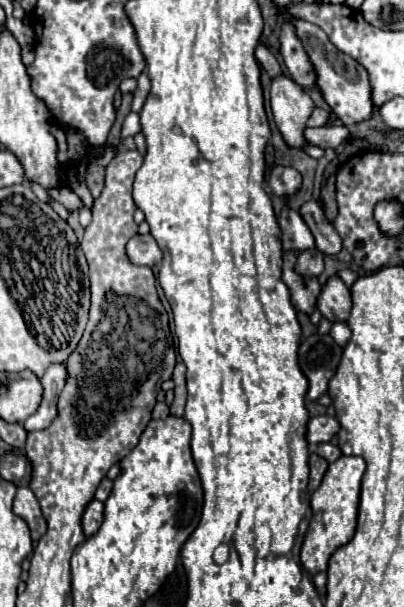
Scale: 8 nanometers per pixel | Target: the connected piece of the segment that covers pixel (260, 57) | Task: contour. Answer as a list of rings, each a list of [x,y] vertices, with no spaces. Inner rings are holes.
[[[258,46],[256,48],[256,60],[260,62],[260,66],[268,72],[268,76],[270,78],[278,78],[278,76],[282,76],[280,72],[282,72],[282,68],[280,68],[280,64],[278,64],[278,60],[274,58],[274,54],[266,48],[266,46]]]

